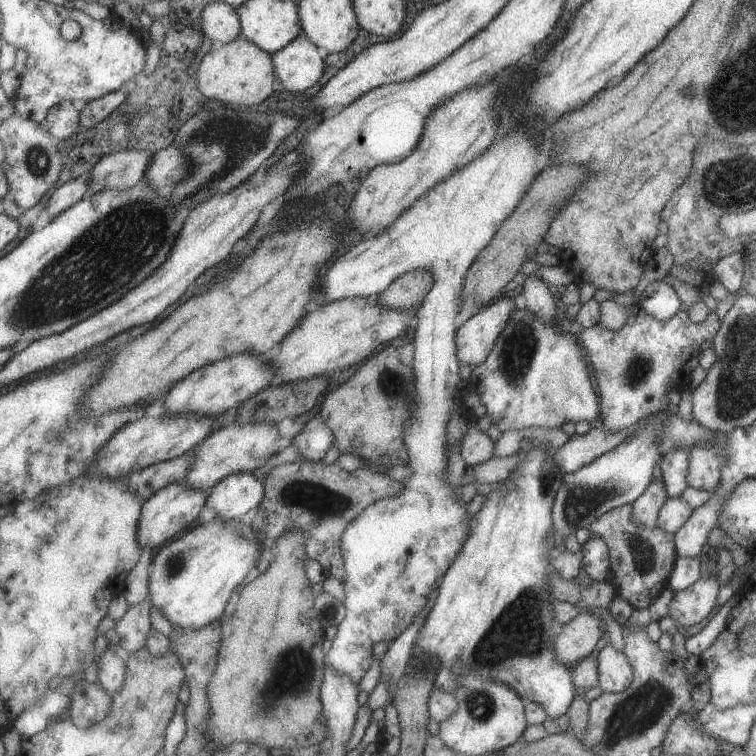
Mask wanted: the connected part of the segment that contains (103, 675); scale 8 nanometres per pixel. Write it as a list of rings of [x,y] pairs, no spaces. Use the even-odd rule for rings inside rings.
[[[106,650],[106,653],[98,660],[99,682],[106,688],[109,694],[119,692],[126,679],[126,654],[122,651],[113,652]]]

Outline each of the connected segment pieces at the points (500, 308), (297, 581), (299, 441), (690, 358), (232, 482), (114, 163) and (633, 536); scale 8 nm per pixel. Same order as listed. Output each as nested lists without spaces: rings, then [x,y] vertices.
[[[503,297],[489,306],[483,306],[479,312],[465,320],[455,334],[459,364],[474,367],[483,363],[515,310],[515,301]]]
[[[291,529],[287,535],[283,535],[272,543],[270,548],[271,566],[262,574],[255,575],[247,582],[247,588],[243,588],[245,596],[239,602],[237,612],[231,616],[224,616],[222,626],[224,630],[223,640],[221,642],[221,650],[219,655],[219,664],[215,676],[211,679],[209,685],[209,698],[212,706],[212,719],[210,720],[210,735],[216,744],[213,749],[224,749],[231,743],[251,742],[267,749],[281,750],[301,750],[301,748],[309,748],[313,744],[320,745],[328,737],[328,722],[324,713],[324,701],[322,700],[322,687],[324,684],[325,671],[328,667],[326,663],[326,654],[323,650],[323,642],[325,642],[325,630],[316,609],[316,597],[313,594],[313,583],[307,576],[306,562],[309,561],[306,549],[306,534],[301,529]]]
[[[314,418],[301,429],[292,442],[297,445],[302,457],[313,462],[323,460],[336,439],[332,428],[329,428],[323,418]]]
[[[638,303],[631,304],[630,309],[632,312],[629,318],[618,331],[606,329],[598,322],[592,327],[583,329],[578,336],[580,344],[587,351],[593,378],[597,382],[600,421],[608,431],[623,430],[648,417],[649,414],[665,411],[669,406],[666,394],[671,390],[667,387],[673,384],[677,387],[673,389],[681,392],[689,386],[688,375],[692,366],[697,366],[698,356],[702,351],[712,348],[713,336],[720,325],[717,316],[710,310],[703,322],[694,323],[689,320],[688,314],[681,310],[666,321],[658,321],[643,311]]]
[[[235,473],[224,478],[209,490],[207,508],[213,508],[221,521],[239,520],[245,512],[259,508],[263,502],[266,490],[264,481],[259,480],[253,473]]]
[[[135,149],[105,155],[91,169],[87,176],[90,184],[88,195],[94,195],[105,189],[126,191],[144,180],[153,154]]]
[[[630,504],[612,508],[593,519],[586,528],[589,531],[590,538],[599,537],[607,547],[611,586],[615,588],[616,594],[626,600],[633,609],[646,609],[649,603],[664,590],[677,554],[674,548],[673,535],[665,533],[657,526],[649,529],[646,526],[635,524],[630,518],[630,512]]]

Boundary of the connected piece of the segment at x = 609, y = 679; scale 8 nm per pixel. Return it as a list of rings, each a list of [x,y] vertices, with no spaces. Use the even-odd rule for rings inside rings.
[[[607,644],[596,657],[598,686],[606,693],[625,690],[632,679],[632,668],[626,656]]]

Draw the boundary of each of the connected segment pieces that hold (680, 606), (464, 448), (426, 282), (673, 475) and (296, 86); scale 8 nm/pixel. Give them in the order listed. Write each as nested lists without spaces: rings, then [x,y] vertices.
[[[715,573],[705,579],[699,577],[687,588],[674,592],[668,604],[668,616],[685,628],[697,624],[715,606],[719,587]]]
[[[474,425],[467,426],[468,431],[460,440],[460,455],[470,469],[494,456],[494,443],[485,432],[476,430]]]
[[[412,270],[396,278],[378,297],[385,309],[411,311],[423,304],[435,284],[432,272]]]
[[[675,447],[659,458],[659,470],[666,496],[679,497],[687,488],[688,451]]]
[[[304,32],[272,57],[276,75],[288,91],[307,90],[325,74],[325,51]]]

